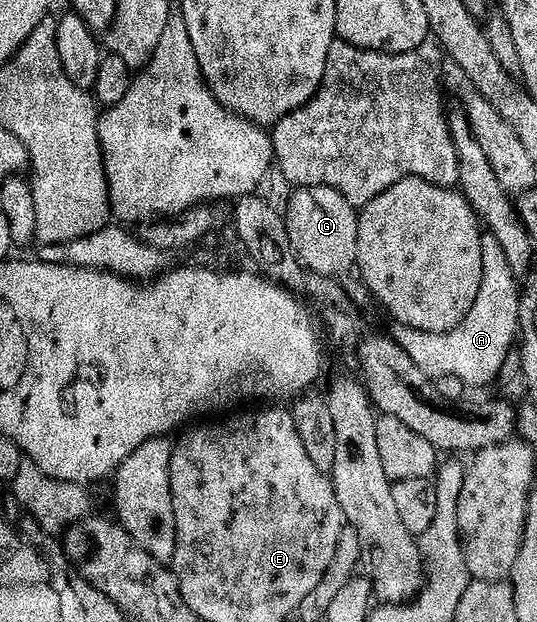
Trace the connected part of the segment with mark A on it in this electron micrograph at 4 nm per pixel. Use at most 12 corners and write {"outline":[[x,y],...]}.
{"outline":[[482,235],[483,280],[454,330],[397,324],[393,341],[430,379],[496,383],[519,338],[517,276]]}

